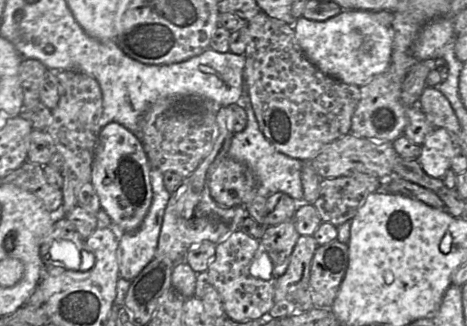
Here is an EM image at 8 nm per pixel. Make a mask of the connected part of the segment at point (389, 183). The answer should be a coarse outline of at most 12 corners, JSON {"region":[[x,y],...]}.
{"region":[[394,173],[380,178],[378,192],[405,195],[444,209],[435,192]]}

